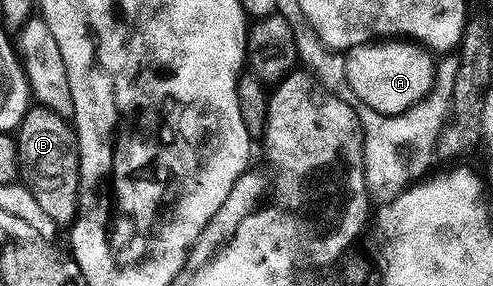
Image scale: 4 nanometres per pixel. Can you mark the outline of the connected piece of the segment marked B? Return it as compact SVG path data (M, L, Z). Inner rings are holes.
M33 106L27 111L23 124L17 129L17 143L19 146L19 163L25 173L26 183L30 191L35 193L37 202L49 218L58 224L60 229L67 230L79 217L79 187L81 186L81 154L79 153L79 134L75 131L74 123L68 117L57 114L48 108Z

